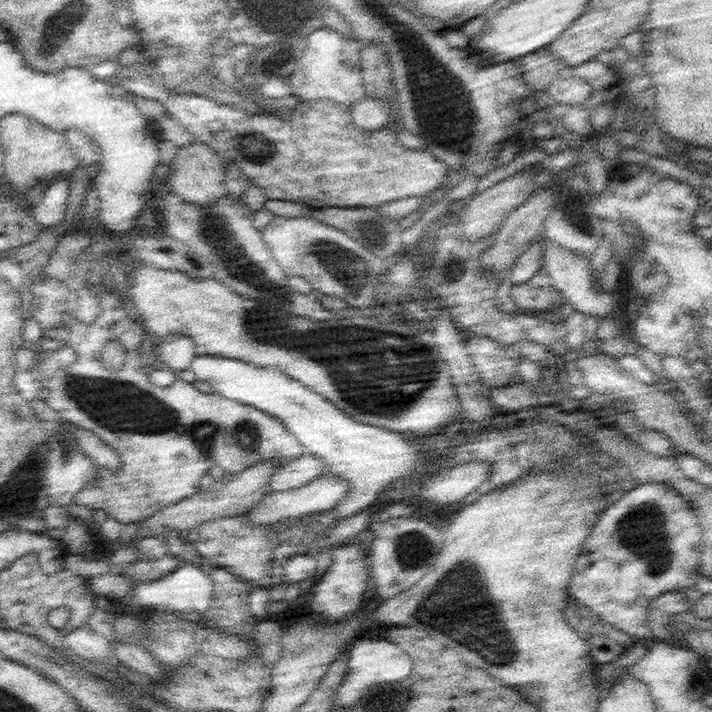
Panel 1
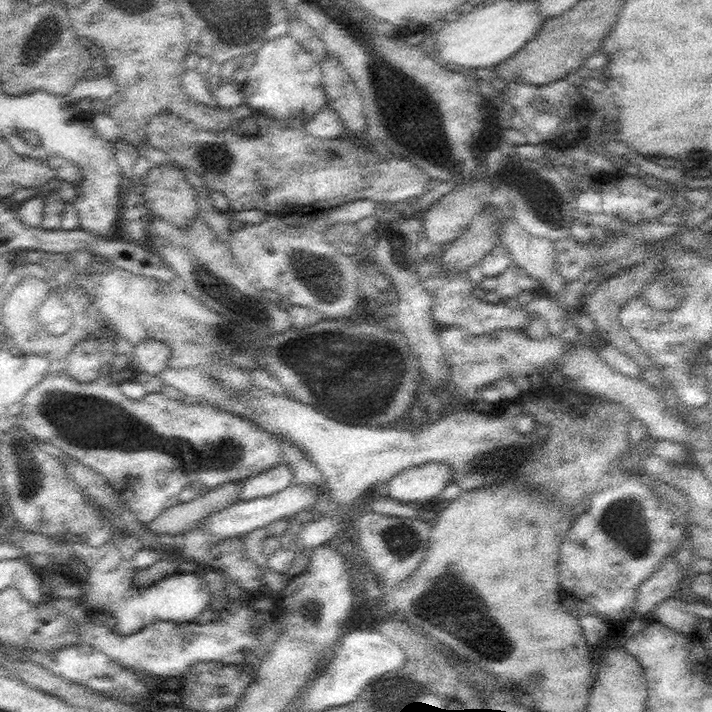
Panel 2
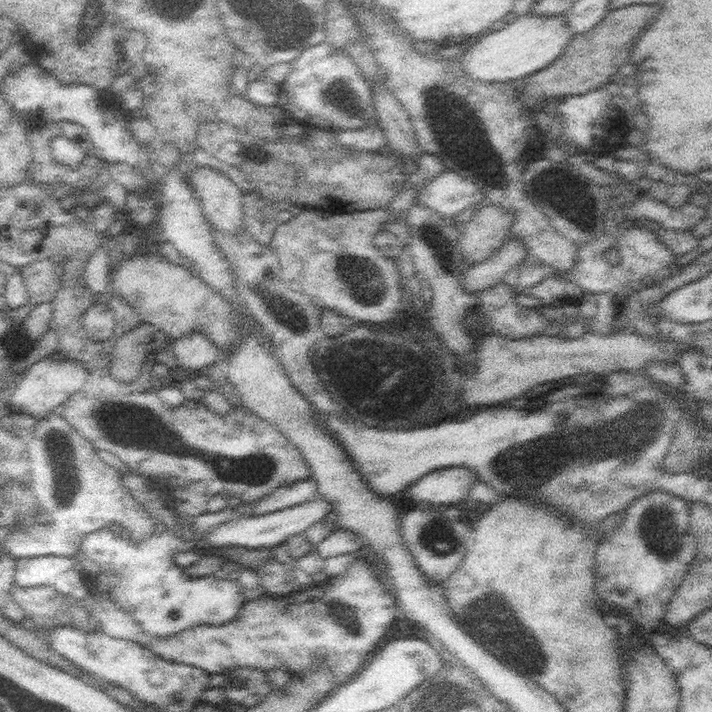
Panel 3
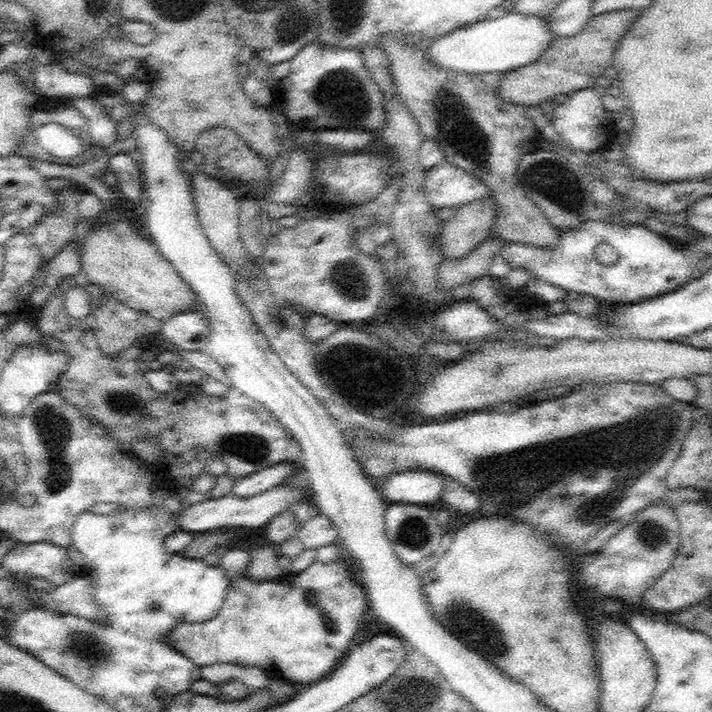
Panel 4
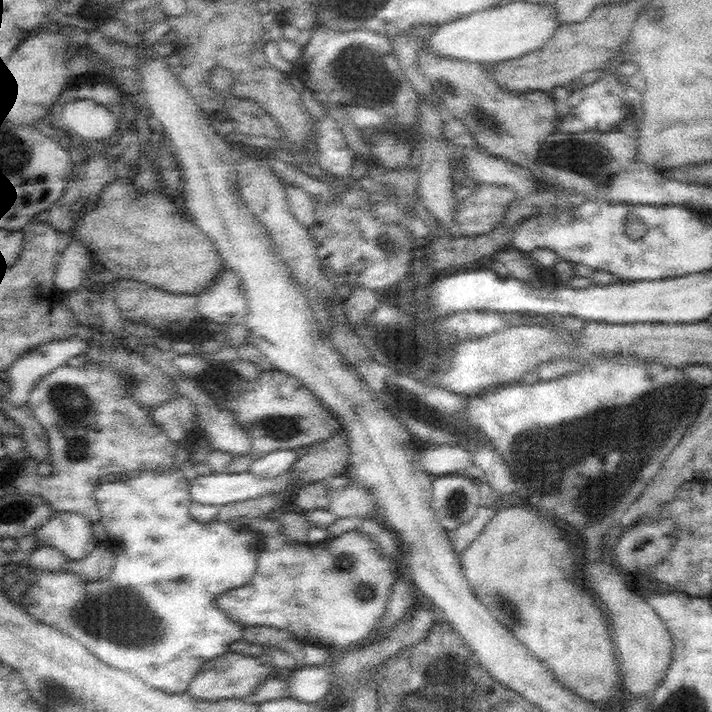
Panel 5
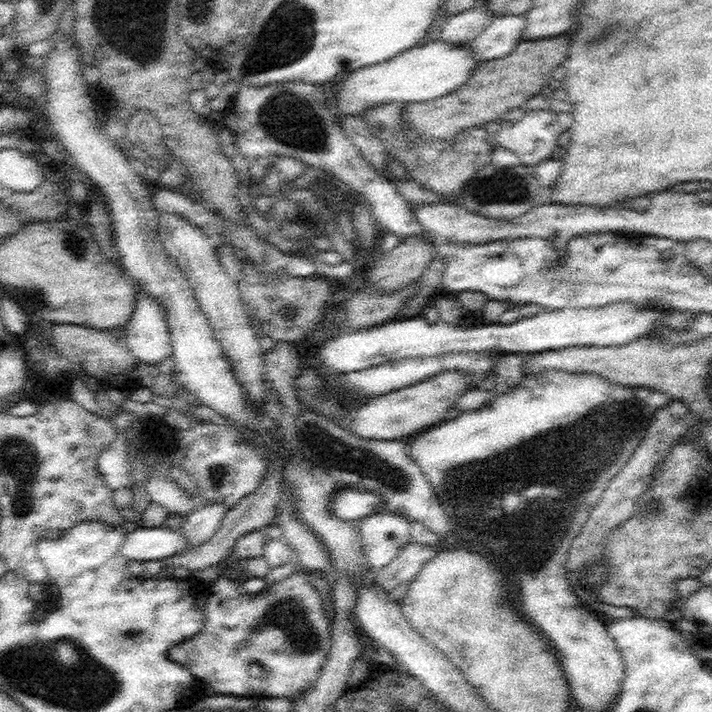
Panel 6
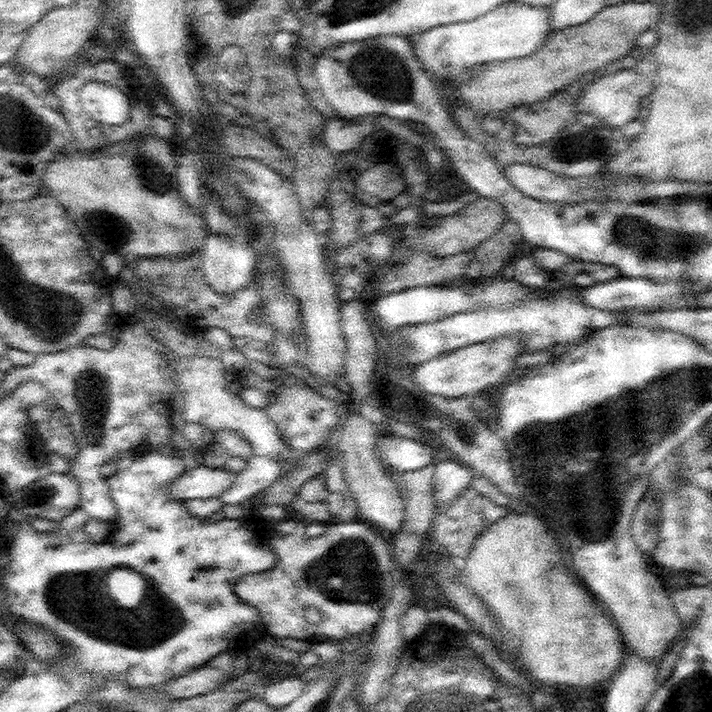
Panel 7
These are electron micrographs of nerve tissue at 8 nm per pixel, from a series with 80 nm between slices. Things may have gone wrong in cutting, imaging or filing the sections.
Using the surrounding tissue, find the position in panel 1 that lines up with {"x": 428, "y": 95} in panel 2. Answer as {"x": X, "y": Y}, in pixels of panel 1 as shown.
{"x": 466, "y": 93}

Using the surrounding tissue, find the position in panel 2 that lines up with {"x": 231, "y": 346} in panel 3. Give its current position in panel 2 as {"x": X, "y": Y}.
{"x": 194, "y": 344}

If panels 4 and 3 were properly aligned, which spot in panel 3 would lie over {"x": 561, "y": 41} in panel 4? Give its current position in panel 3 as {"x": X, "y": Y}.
{"x": 566, "y": 46}

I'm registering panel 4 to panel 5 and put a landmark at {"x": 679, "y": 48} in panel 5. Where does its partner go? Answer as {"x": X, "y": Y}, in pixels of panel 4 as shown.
{"x": 658, "y": 70}

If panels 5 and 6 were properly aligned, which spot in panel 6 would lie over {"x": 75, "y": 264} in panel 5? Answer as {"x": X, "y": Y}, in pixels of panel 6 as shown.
{"x": 15, "y": 307}

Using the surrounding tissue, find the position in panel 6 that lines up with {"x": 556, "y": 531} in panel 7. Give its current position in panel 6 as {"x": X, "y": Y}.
{"x": 493, "y": 572}

